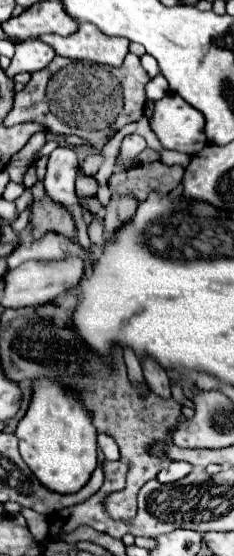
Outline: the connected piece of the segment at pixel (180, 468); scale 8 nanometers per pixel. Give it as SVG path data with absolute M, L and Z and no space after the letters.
M166 462L156 478L158 478L158 482L176 482L176 480L184 478L186 474L190 474L190 470L192 470L192 466L186 462Z

